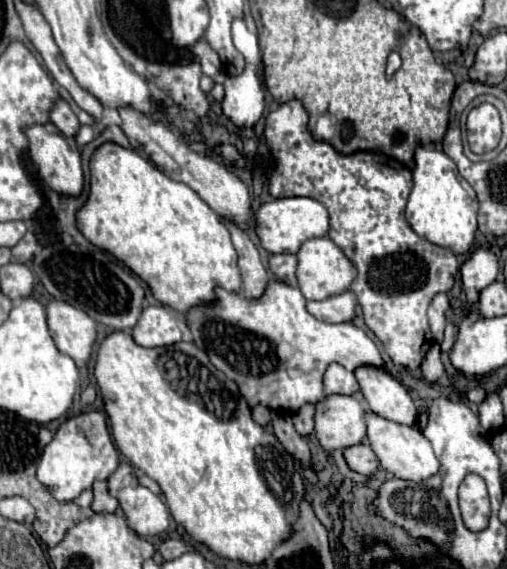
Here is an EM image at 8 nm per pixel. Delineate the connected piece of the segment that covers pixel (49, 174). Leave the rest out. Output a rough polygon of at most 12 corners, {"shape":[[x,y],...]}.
{"shape":[[53,123],[23,129],[29,157],[57,193],[83,189],[81,153]]}

